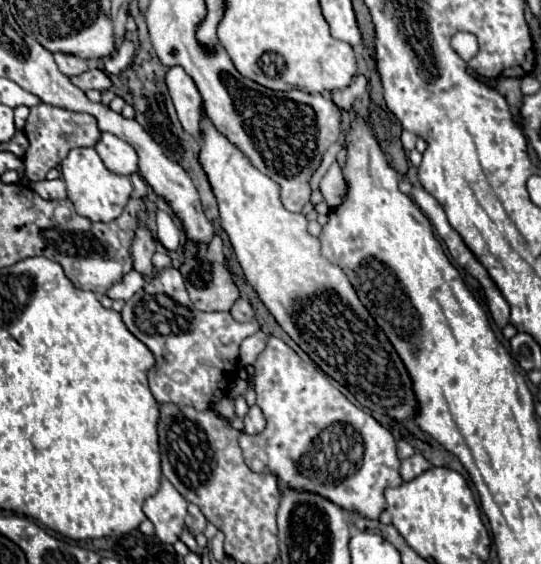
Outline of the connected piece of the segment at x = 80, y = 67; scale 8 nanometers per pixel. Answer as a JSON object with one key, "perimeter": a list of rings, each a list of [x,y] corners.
{"perimeter":[[[55,53],[55,63],[57,63],[59,71],[69,75],[69,77],[71,75],[81,75],[81,73],[85,73],[89,69],[83,59],[79,59],[75,55],[67,55],[67,53]]]}

